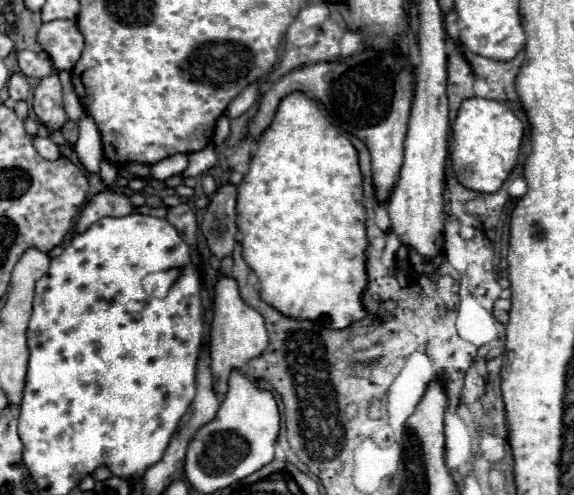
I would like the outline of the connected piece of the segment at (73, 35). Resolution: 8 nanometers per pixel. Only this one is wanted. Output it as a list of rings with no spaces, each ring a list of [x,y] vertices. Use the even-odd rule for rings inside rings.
[[[58,19],[44,23],[38,33],[38,43],[50,55],[58,71],[72,69],[84,49],[84,37],[74,19]]]

